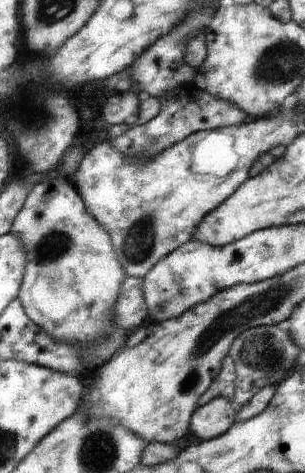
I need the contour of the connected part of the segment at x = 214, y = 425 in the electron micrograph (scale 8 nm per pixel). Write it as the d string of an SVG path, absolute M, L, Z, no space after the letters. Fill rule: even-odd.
M220 396L206 405L200 405L190 422L190 431L202 440L211 440L228 432L237 420L237 408Z

